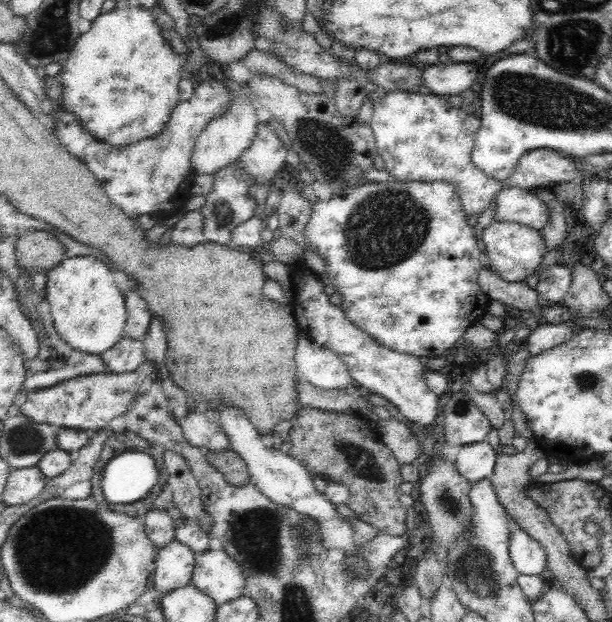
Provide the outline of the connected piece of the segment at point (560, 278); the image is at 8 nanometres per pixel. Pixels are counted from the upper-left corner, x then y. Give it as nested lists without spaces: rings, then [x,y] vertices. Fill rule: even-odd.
[[[553,266],[541,272],[539,282],[534,288],[539,299],[553,305],[562,304],[565,294],[571,286],[571,270],[569,267]]]

